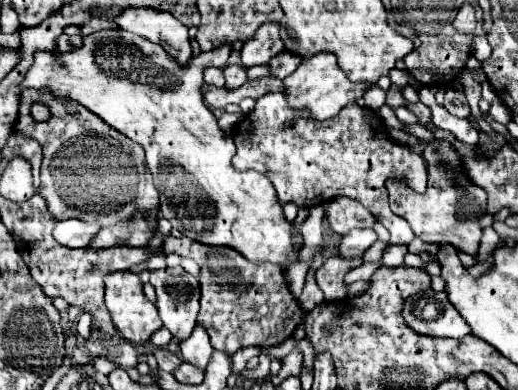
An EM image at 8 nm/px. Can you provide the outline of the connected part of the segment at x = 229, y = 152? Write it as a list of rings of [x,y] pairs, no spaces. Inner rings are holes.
[[[123,29],[117,31],[99,31],[87,35],[85,45],[81,49],[69,53],[55,51],[39,51],[35,53],[33,65],[27,69],[25,79],[21,83],[23,89],[49,89],[55,97],[69,97],[95,113],[107,125],[139,143],[145,149],[147,165],[153,175],[157,191],[167,197],[175,205],[161,205],[161,215],[171,221],[179,231],[203,245],[211,247],[229,247],[239,251],[247,261],[259,263],[275,263],[287,267],[299,259],[299,251],[303,243],[295,243],[295,227],[285,219],[283,209],[277,201],[275,187],[271,181],[255,171],[237,171],[231,165],[235,155],[235,143],[223,129],[217,125],[215,115],[207,109],[203,101],[201,87],[203,85],[203,69],[205,67],[225,67],[227,59],[233,51],[233,45],[221,45],[219,49],[211,49],[199,53],[189,61],[189,65],[179,65],[161,45],[155,45],[139,35],[127,33]]]

